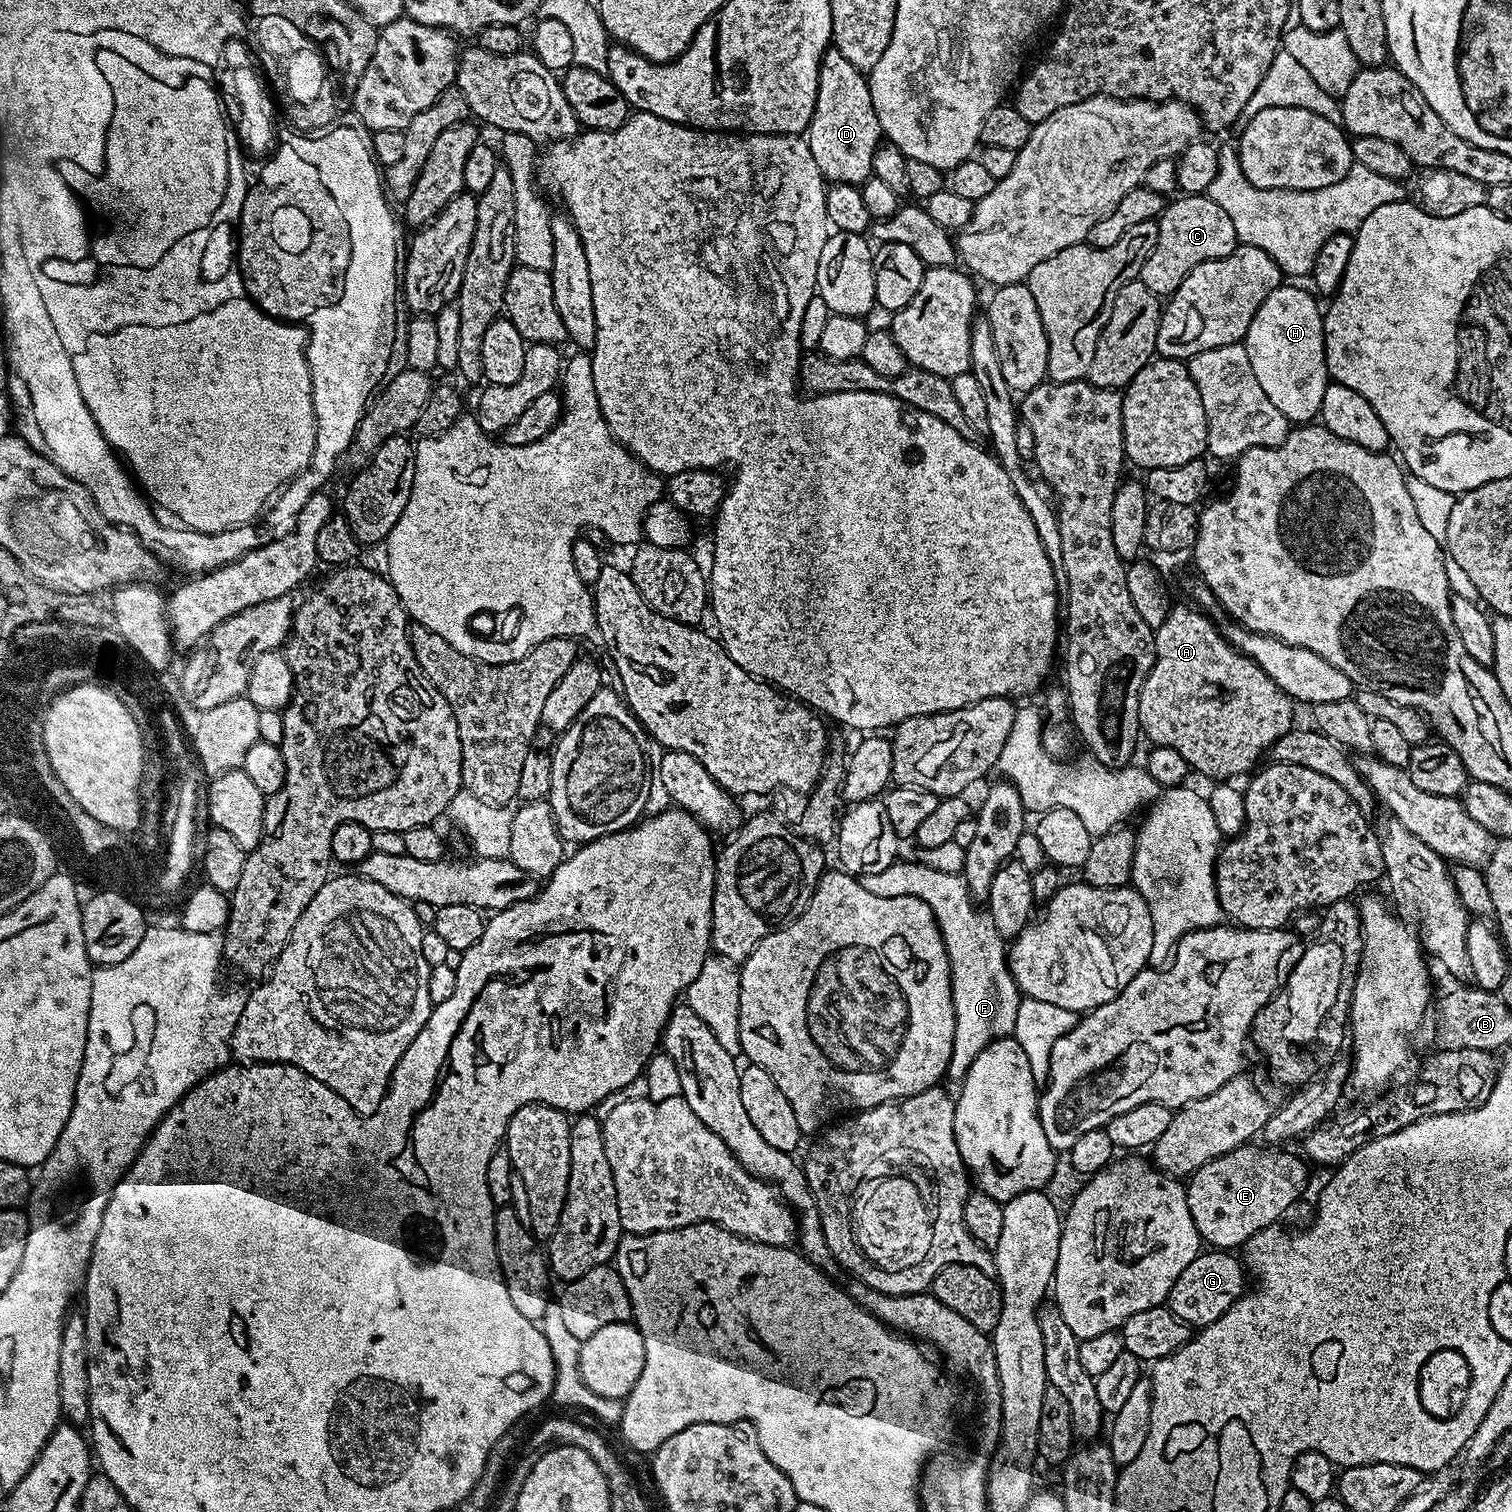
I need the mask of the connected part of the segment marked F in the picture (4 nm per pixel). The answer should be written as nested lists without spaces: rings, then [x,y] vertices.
[[[897,859],[878,874],[859,877],[860,885],[878,898],[922,898],[930,906],[944,939],[952,975],[954,1046],[950,1050],[947,1079],[962,1082],[974,1058],[997,1038],[1013,1035],[1018,992],[1006,975],[1006,940],[998,934],[987,911],[978,909],[963,875],[931,869],[915,859]]]

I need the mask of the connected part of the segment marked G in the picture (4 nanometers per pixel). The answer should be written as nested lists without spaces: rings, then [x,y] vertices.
[[[1228,1250],[1201,1251],[1194,1262],[1190,1262],[1190,1266],[1178,1274],[1178,1282],[1174,1282],[1166,1301],[1168,1309],[1196,1330],[1218,1322],[1218,1318],[1222,1318],[1222,1314],[1226,1314],[1226,1310],[1230,1310],[1230,1306],[1234,1306],[1234,1302],[1246,1291],[1245,1265],[1232,1256],[1235,1255]]]

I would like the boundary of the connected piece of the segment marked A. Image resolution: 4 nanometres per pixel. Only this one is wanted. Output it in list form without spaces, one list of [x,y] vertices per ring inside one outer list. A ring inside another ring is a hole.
[[[1173,607],[1166,622],[1155,629],[1156,661],[1138,694],[1140,731],[1153,740],[1155,747],[1178,750],[1189,769],[1209,776],[1209,781],[1228,782],[1236,778],[1232,776],[1247,777],[1261,763],[1260,755],[1263,752],[1265,755],[1279,736],[1292,731],[1294,701],[1268,677],[1262,666],[1232,647],[1224,639],[1223,631],[1215,628],[1203,611],[1192,608]]]

